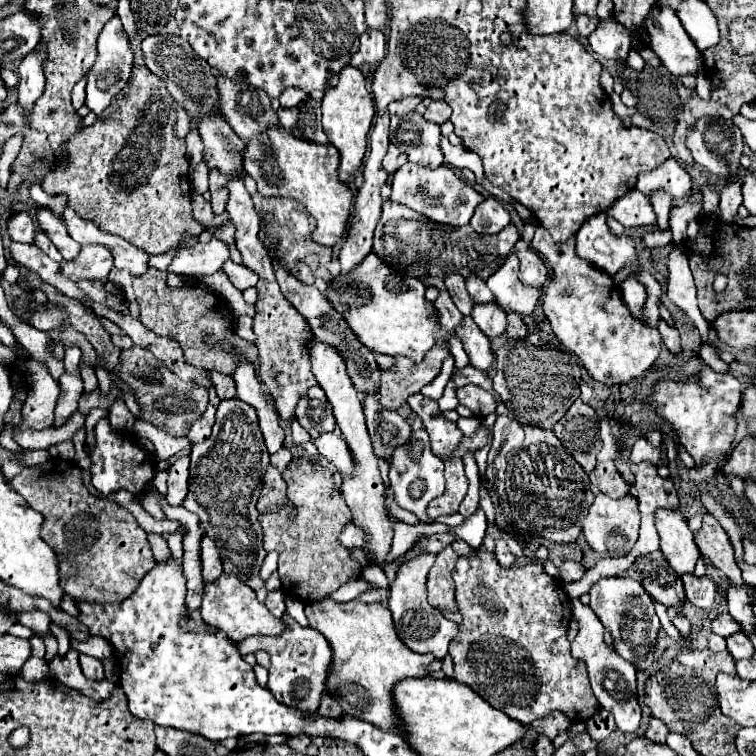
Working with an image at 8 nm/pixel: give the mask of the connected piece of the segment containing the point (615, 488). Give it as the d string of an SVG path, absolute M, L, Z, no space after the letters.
M611 460L601 462L595 466L595 476L597 476L597 484L599 490L603 494L607 494L609 498L623 498L629 492L627 482L623 482L623 478L619 478L619 472L615 470L615 464Z

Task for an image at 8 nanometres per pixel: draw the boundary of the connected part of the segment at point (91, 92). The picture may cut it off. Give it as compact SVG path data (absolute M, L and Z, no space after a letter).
M113 16L101 30L99 40L97 40L97 60L91 66L91 70L87 72L87 98L85 98L85 106L93 112L93 114L101 114L109 102L113 100L113 96L123 88L123 84L130 78L131 68L133 68L134 54L131 48L130 40L121 26L121 20L117 16Z

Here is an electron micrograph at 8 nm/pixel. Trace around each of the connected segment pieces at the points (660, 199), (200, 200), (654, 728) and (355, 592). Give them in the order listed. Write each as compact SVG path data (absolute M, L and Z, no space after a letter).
M663 190L663 192L653 192L651 196L649 196L649 200L651 200L651 206L653 206L653 212L655 212L655 216L657 216L657 226L659 228L667 228L669 224L669 208L671 208L671 196Z
M192 195L192 214L205 229L226 224L230 221L228 212L221 215L215 215L212 211L211 204L207 202L202 195Z
M651 718L649 720L649 726L645 730L645 736L657 744L665 744L665 738L667 738L667 726L663 726L663 722L659 722L657 718Z
M355 578L355 580L343 584L335 594L329 594L329 598L337 600L337 602L349 602L349 600L355 600L359 594L363 594L367 590L373 590L373 588L375 586L369 584L369 582L365 582L363 578Z

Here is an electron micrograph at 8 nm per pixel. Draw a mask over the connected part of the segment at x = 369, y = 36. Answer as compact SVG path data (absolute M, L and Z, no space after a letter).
M367 30L361 36L361 56L369 64L379 64L385 58L385 46L387 38L383 30Z

